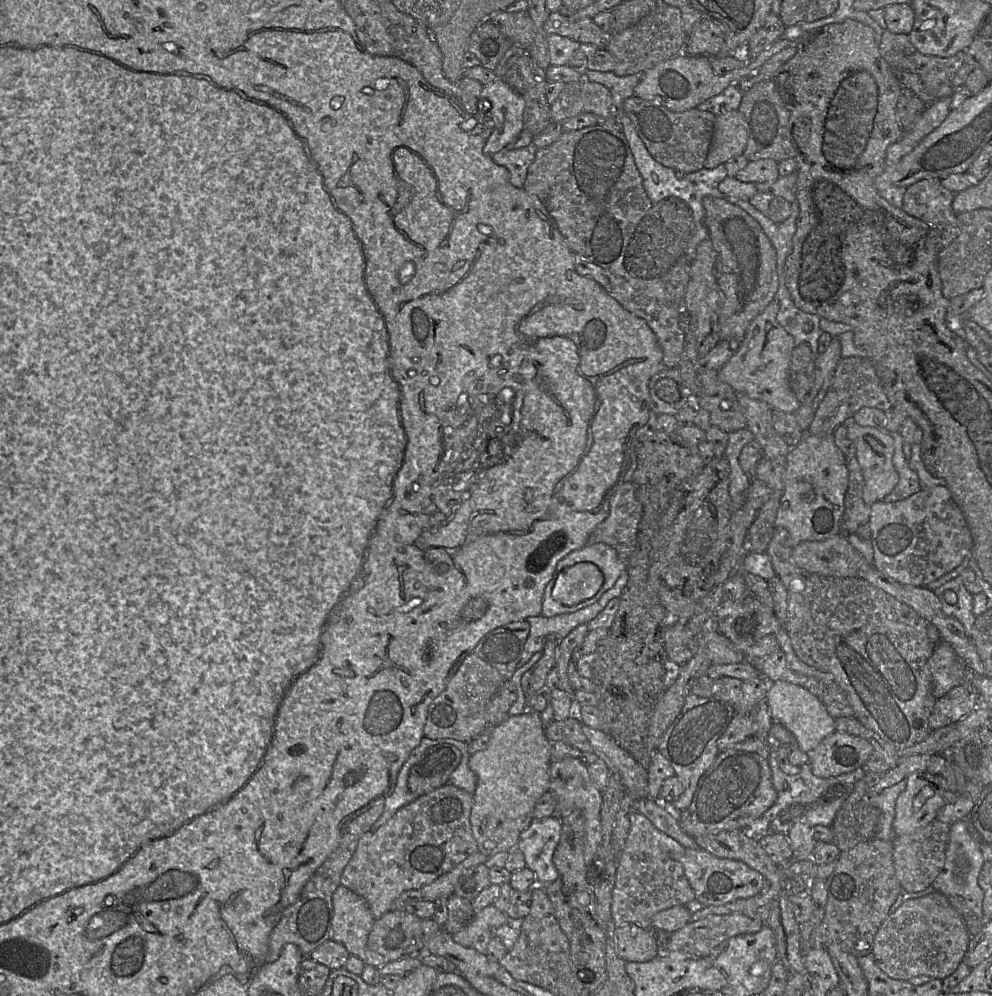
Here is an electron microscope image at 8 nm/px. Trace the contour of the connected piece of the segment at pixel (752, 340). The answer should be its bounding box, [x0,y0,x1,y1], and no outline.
[718,300,801,414]

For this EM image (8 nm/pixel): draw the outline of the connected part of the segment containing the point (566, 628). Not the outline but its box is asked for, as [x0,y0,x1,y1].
[519,570,629,667]

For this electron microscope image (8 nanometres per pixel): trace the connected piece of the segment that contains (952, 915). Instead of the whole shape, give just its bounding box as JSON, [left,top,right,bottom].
[871,892,971,980]

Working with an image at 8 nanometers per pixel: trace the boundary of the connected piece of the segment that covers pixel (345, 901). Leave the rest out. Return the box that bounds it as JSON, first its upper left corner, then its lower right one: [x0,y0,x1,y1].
[329,884,390,968]

